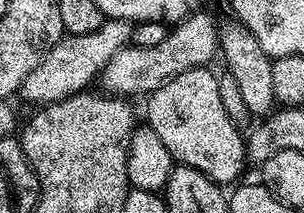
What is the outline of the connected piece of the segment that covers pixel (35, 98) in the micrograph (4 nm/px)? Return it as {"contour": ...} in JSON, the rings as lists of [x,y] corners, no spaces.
{"contour":[[[126,19],[105,21],[101,29],[84,35],[67,35],[53,49],[43,55],[43,60],[25,77],[21,86],[21,96],[27,103],[46,105],[59,103],[71,95],[78,95],[88,90],[87,85],[102,72],[107,62],[119,51],[120,47],[131,43],[132,24]]]}

